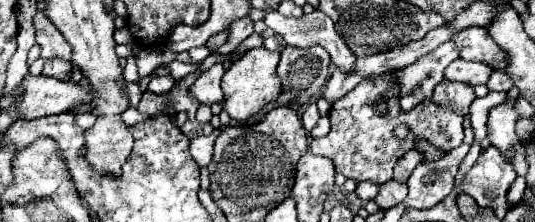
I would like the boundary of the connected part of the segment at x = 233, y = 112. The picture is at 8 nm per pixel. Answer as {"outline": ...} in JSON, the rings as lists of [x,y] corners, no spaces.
{"outline":[[[254,48],[244,54],[242,60],[236,60],[222,78],[222,90],[224,90],[224,108],[230,114],[230,118],[238,124],[246,124],[250,118],[254,118],[266,104],[274,102],[282,92],[282,82],[278,80],[276,66],[278,66],[280,54],[270,52],[266,48]]]}

